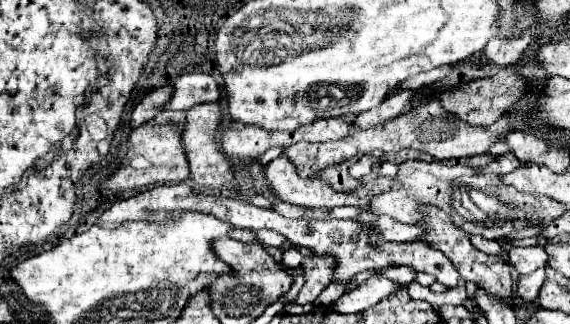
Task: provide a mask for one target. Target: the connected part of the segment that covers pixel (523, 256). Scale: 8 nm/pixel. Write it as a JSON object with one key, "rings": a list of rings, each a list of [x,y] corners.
{"rings":[[[512,247],[508,251],[508,257],[510,257],[510,263],[516,267],[518,273],[522,275],[528,275],[540,267],[546,265],[546,251],[542,247]]]}

